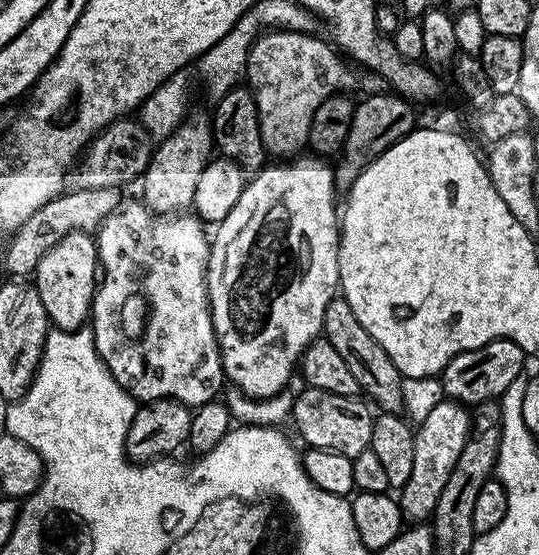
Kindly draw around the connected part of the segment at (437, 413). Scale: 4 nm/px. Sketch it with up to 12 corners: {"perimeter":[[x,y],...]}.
{"perimeter":[[445,397],[414,431],[414,466],[401,512],[438,497],[474,426]]}

